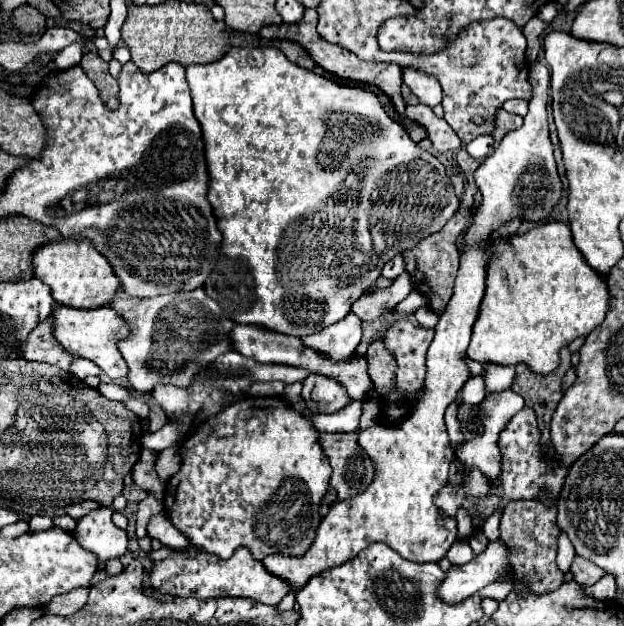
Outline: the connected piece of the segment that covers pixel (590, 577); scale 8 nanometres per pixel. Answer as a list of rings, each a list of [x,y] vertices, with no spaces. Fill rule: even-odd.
[[[574,558],[572,566],[570,566],[570,578],[576,580],[578,584],[586,584],[586,586],[592,586],[596,584],[600,578],[604,576],[604,570],[586,562],[584,558]]]

